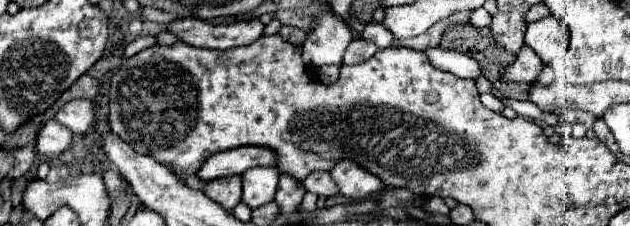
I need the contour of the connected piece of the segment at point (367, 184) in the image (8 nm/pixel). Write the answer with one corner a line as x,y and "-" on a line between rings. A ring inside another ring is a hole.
340,160
330,174
340,192
352,200
366,200
382,188
382,180
374,174
368,174
368,170
362,166
356,166
356,162

